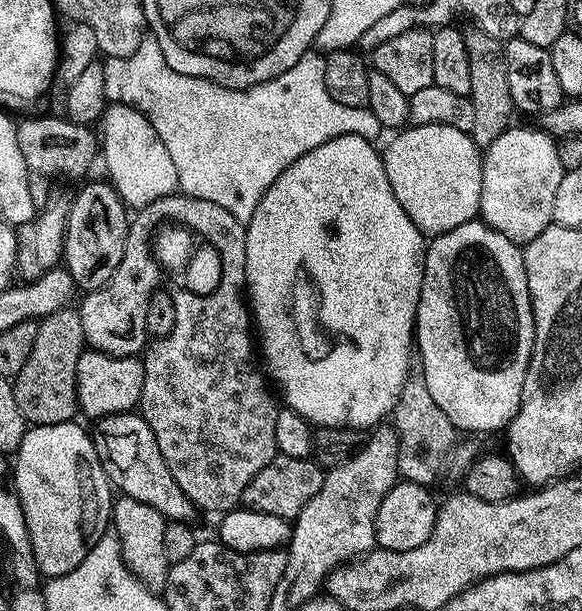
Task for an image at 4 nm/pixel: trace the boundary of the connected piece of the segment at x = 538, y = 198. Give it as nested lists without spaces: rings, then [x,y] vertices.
[[[511,127],[503,131],[491,145],[485,146],[482,159],[483,187],[480,191],[478,212],[481,220],[491,225],[500,235],[515,243],[525,243],[536,239],[554,221],[556,187],[564,172],[558,154],[555,138],[541,128],[517,129]]]

